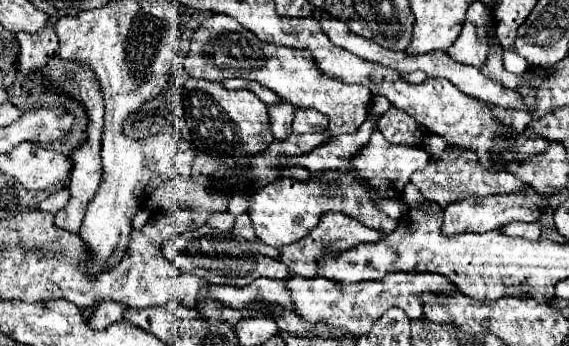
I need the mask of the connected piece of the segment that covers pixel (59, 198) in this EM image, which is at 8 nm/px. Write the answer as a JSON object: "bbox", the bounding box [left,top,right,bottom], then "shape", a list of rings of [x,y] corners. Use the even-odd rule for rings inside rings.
{"bbox":[39,189,69,215],"shape":[[[59,189],[59,191],[51,193],[45,201],[41,201],[39,203],[39,209],[51,211],[55,215],[59,209],[63,209],[67,205],[67,201],[69,201],[69,191],[67,189]]]}

